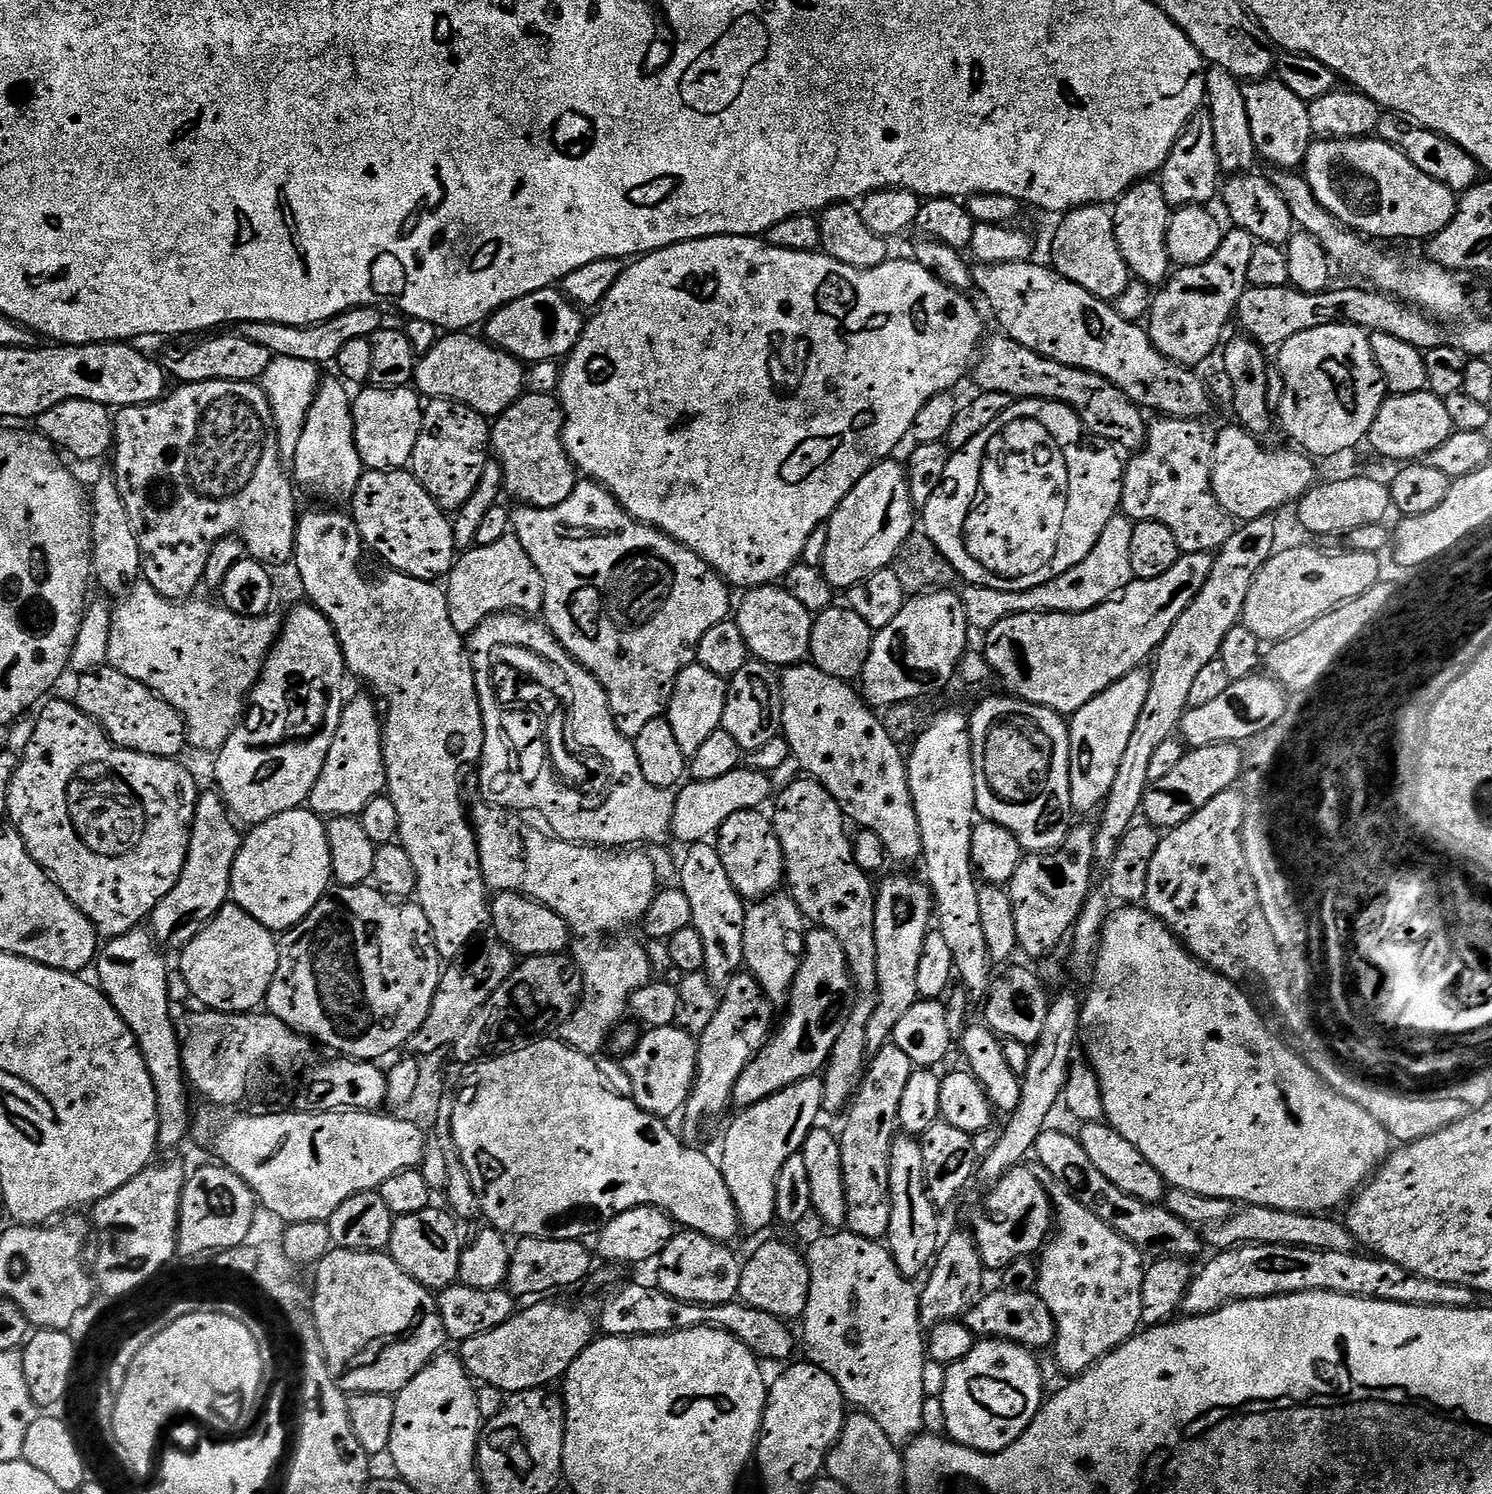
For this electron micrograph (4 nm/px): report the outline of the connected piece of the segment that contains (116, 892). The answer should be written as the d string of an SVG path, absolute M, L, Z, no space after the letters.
M71 699L52 700L44 709L42 708L39 709L40 717L35 717L34 720L34 738L30 738L30 746L26 746L26 750L19 757L16 773L8 784L7 819L12 820L11 827L22 838L22 842L26 842L30 858L34 858L34 862L38 862L43 872L52 877L55 884L64 891L66 898L70 898L70 902L74 902L74 906L82 910L82 914L92 919L97 933L104 938L121 936L132 928L141 927L151 917L158 902L162 902L162 898L166 898L166 894L174 890L186 866L186 854L192 837L198 795L196 780L179 764L181 762L179 759L151 756L118 747L82 709L76 707Z

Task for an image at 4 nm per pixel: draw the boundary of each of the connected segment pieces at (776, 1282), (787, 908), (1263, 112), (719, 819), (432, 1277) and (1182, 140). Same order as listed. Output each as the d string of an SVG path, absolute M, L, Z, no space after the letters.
M768 1240L749 1260L743 1261L740 1270L739 1299L749 1304L751 1308L766 1310L766 1314L779 1316L785 1322L799 1321L807 1309L807 1299L810 1298L810 1270L805 1260L805 1253L784 1240Z
M777 890L771 896L764 897L747 905L742 926L742 954L744 968L760 983L762 990L773 1002L787 1001L792 995L792 983L800 969L801 957L792 953L788 945L788 932L784 929L784 919L796 916L798 909L791 895Z
M1276 78L1253 80L1243 85L1250 132L1259 159L1269 160L1276 170L1296 170L1303 165L1308 148L1314 143L1310 114L1305 100Z
M741 766L730 774L722 774L722 778L714 778L714 782L692 780L685 783L675 793L676 805L671 835L677 836L684 846L698 844L715 837L720 831L722 822L726 822L730 814L763 809L765 807L763 804L768 799L769 803L774 796L772 780L773 777L769 773L758 772L751 766Z
M433 1206L418 1214L395 1217L386 1249L394 1262L406 1274L410 1274L410 1278L414 1278L423 1288L429 1290L449 1288L460 1279L462 1239L460 1240L460 1232L456 1229L457 1221L451 1211L439 1212L438 1208Z
M1207 110L1196 112L1190 118L1190 122L1182 130L1182 134L1178 138L1178 142L1174 142L1174 146L1170 150L1170 154L1166 158L1166 162L1161 166L1158 173L1158 183L1162 194L1166 194L1166 202L1169 209L1188 208L1191 204L1199 204L1201 206L1211 205L1211 200L1217 199L1218 193L1222 188L1222 171L1219 166L1217 151L1214 144L1214 129L1211 126L1211 116Z

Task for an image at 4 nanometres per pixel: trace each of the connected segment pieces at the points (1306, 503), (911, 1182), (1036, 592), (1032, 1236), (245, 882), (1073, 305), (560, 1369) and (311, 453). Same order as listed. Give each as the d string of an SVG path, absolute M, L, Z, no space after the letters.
M1348 476L1345 480L1328 480L1317 483L1295 505L1294 511L1300 519L1300 524L1312 536L1337 536L1343 538L1350 530L1358 530L1358 526L1374 526L1384 524L1387 521L1388 512L1393 511L1392 493L1389 485L1380 480L1371 480L1368 476Z
M900 1134L892 1142L890 1158L890 1194L892 1195L892 1213L890 1230L886 1237L886 1247L891 1252L898 1270L907 1278L923 1277L931 1269L937 1251L942 1243L938 1209L928 1197L928 1187L924 1181L926 1166L922 1162L922 1146L919 1139L911 1135Z
M1117 514L1114 518L1110 518L1110 522L1106 522L1106 530L1102 530L1094 550L1090 550L1090 554L1085 560L1078 562L1078 566L1066 570L1066 574L1062 574L1042 586L1034 586L1025 592L1003 592L1002 590L990 590L986 586L978 586L977 584L967 585L963 589L965 592L959 593L959 598L966 610L969 629L976 631L977 628L980 634L986 634L998 622L1002 622L1002 618L1013 616L1019 612L1085 612L1113 599L1117 594L1123 592L1125 586L1131 584L1134 579L1130 570L1132 525L1133 521L1123 514Z
M1028 1166L1011 1168L987 1193L980 1213L972 1220L971 1231L980 1247L985 1269L1003 1270L1018 1258L1035 1257L1043 1249L1054 1228L1054 1209L1039 1175Z
M301 806L257 824L249 832L241 839L238 858L234 858L230 896L262 926L283 934L302 922L330 891L334 877L328 826L315 812Z
M977 263L971 269L975 291L980 291L985 302L992 307L992 312L1000 323L999 331L1003 335L1034 350L1039 356L1106 378L1114 386L1118 386L1118 390L1122 390L1126 398L1145 410L1153 408L1156 414L1163 414L1168 418L1207 417L1208 392L1204 389L1203 382L1192 373L1195 371L1191 367L1175 364L1173 360L1163 356L1152 344L1147 331L1139 323L1124 318L1109 301L1099 300L1094 294L1082 290L1082 286L1070 282L1047 263L1036 263Z
M552 1298L529 1304L532 1305L521 1307L516 1315L502 1322L502 1326L486 1330L486 1334L478 1334L459 1345L458 1355L473 1381L500 1388L506 1394L552 1386L567 1372L574 1358L592 1343L594 1320L582 1309L555 1304Z
M327 390L316 393L310 414L306 418L306 426L302 430L302 439L298 442L298 450L291 457L290 464L294 469L295 483L301 489L304 487L310 495L317 496L320 500L329 500L332 503L329 505L332 506L343 505L340 504L343 500L344 503L351 501L366 469L356 449L350 396L344 392Z

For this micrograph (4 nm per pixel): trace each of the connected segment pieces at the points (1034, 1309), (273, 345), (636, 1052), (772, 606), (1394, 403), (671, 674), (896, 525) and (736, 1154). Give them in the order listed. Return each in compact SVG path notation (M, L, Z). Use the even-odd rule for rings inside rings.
M1004 1286L1001 1292L985 1291L980 1301L962 1317L962 1322L977 1338L997 1338L999 1340L1013 1340L1026 1348L1039 1350L1051 1349L1056 1343L1056 1322L1050 1306L1042 1302L1042 1298L1035 1290L1015 1292L1015 1287Z
M376 306L351 308L334 318L323 320L321 324L308 324L304 328L286 326L278 322L250 322L239 325L238 334L250 342L258 342L258 346L266 346L266 350L270 350L272 356L298 358L302 362L327 366L338 358L338 353L349 342L354 342L354 338L367 340L380 329L382 326L380 312L381 309Z
M680 1027L648 1028L640 1045L629 1054L624 1064L628 1080L632 1083L631 1099L642 1110L661 1118L672 1118L675 1112L676 1115L683 1113L696 1081L700 1045L695 1035L691 1036Z
M782 586L749 588L743 593L740 609L735 609L734 619L742 638L746 638L749 653L762 664L791 666L801 663L810 654L813 615Z
M1425 390L1401 396L1392 394L1382 402L1368 431L1366 444L1388 460L1420 462L1434 450L1438 450L1438 446L1442 446L1442 442L1446 442L1446 438L1450 438L1453 431L1444 401L1435 393Z
M587 478L581 479L570 494L570 498L566 498L566 502L558 506L553 508L520 506L517 512L511 513L510 528L522 542L526 554L530 554L530 562L538 566L538 574L542 574L544 583L542 620L548 631L568 651L569 656L578 661L600 683L602 690L606 690L610 710L614 713L614 722L622 735L635 738L638 734L642 734L643 728L649 722L661 719L667 713L668 700L672 696L678 674L686 666L696 663L698 642L702 642L706 630L718 626L718 622L729 619L728 592L730 593L730 588L724 577L718 575L701 556L694 554L686 545L670 538L658 528L651 528L649 524L641 524L639 520L635 520L602 484L597 484L596 481Z
M889 458L873 466L852 487L850 494L846 494L846 498L842 498L842 502L832 511L832 517L826 521L828 537L826 538L826 558L822 565L822 571L833 589L853 588L858 582L870 578L870 574L889 567L899 554L900 548L917 527L918 509L912 505L905 465L903 463L895 464L894 461L895 459Z
M819 1075L786 1086L781 1092L767 1096L762 1102L749 1104L732 1120L724 1136L724 1149L718 1163L734 1198L741 1225L760 1232L776 1220L776 1187L778 1174L786 1166L786 1158L803 1149L806 1138L817 1127L824 1106L824 1082Z

